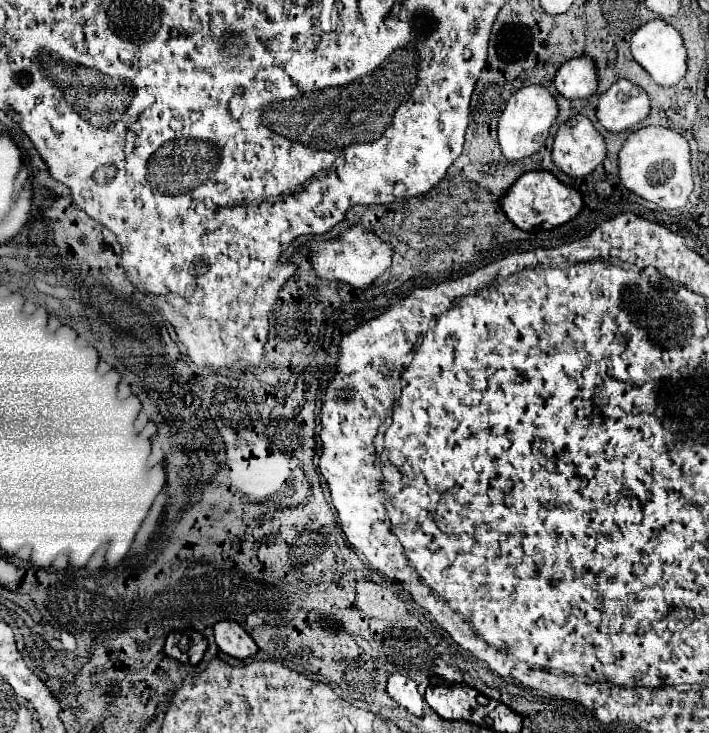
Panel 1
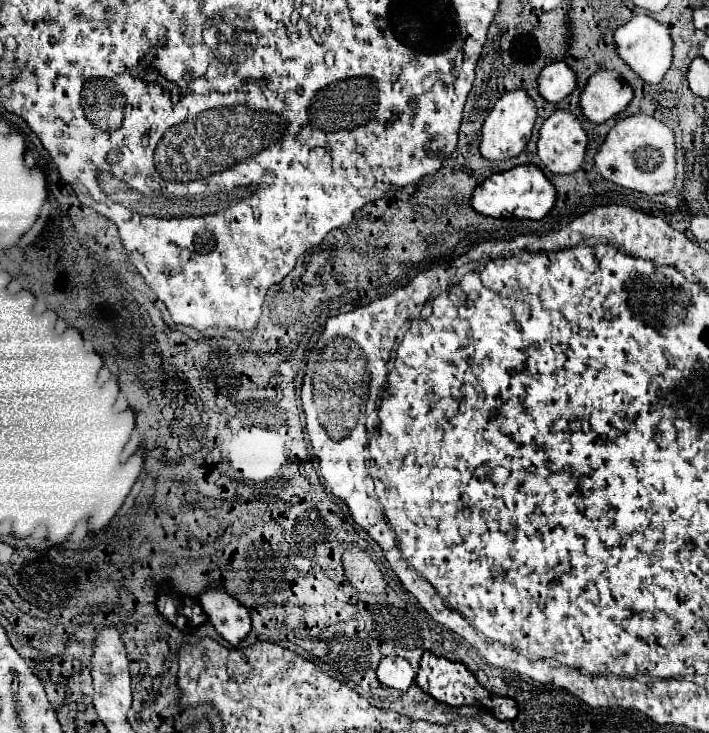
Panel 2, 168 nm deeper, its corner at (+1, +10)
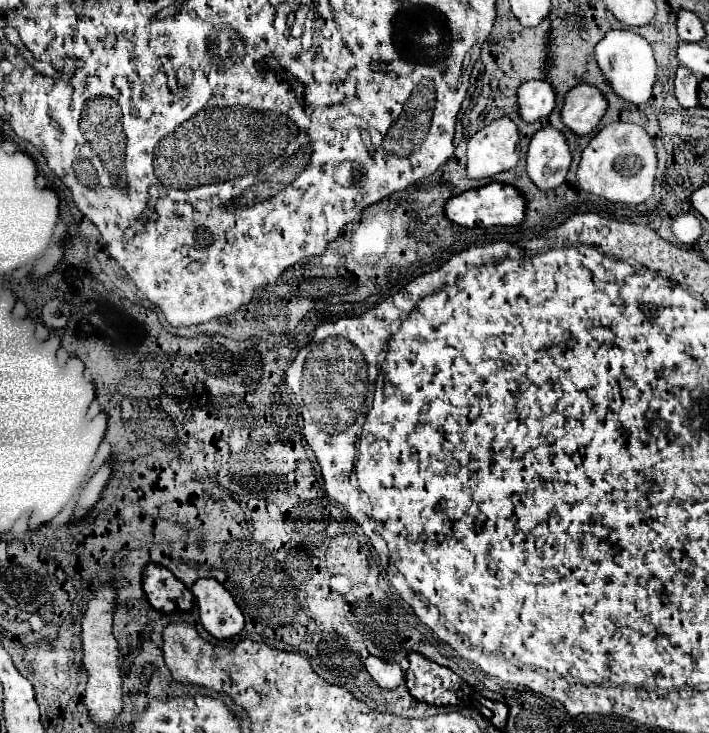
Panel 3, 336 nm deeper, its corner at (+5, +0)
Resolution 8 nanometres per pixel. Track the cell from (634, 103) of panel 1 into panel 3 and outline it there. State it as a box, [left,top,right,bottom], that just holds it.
[561,84,607,136]

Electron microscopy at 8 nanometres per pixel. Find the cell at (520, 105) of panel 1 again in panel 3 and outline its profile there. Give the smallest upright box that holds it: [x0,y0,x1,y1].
[467,118,519,180]

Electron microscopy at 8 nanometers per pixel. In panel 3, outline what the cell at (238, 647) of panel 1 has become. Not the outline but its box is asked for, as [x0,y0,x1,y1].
[191,578,243,640]

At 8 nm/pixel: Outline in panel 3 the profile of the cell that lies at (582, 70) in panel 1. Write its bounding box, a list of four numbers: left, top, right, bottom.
[517,80,555,122]

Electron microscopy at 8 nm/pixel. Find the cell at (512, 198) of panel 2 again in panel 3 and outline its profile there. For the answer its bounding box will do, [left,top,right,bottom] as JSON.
[445,182,525,228]

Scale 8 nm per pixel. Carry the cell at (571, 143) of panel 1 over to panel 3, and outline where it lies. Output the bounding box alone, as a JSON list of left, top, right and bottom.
[527,126,571,190]

